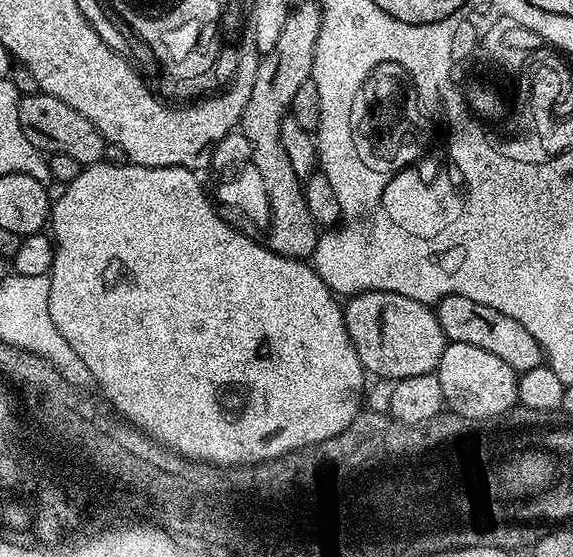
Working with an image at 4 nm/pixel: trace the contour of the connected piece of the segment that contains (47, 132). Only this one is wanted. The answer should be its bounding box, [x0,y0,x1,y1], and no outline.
[18,92,108,168]

